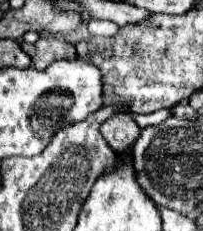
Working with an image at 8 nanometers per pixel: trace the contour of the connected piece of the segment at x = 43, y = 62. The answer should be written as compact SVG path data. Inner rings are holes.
M40 37L36 43L22 43L22 49L32 57L32 65L38 71L44 71L50 63L60 59L76 59L76 49L68 41L54 37Z

